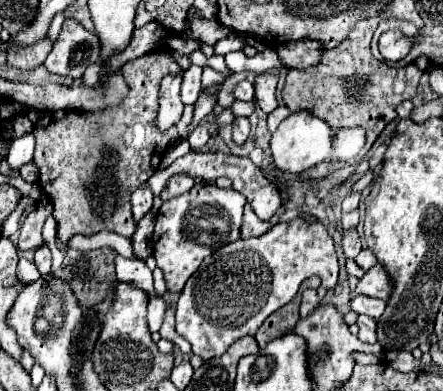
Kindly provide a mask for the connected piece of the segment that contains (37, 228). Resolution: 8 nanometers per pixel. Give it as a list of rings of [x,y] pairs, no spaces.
[[[40,202],[36,206],[36,210],[24,220],[22,228],[20,228],[20,242],[18,248],[38,248],[40,244],[44,244],[42,240],[42,224],[46,220],[46,216],[52,212],[50,204]]]

